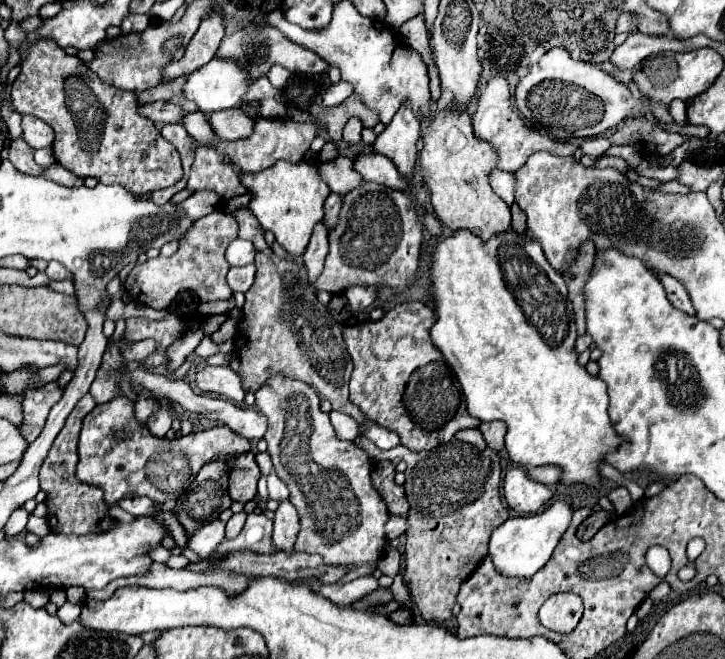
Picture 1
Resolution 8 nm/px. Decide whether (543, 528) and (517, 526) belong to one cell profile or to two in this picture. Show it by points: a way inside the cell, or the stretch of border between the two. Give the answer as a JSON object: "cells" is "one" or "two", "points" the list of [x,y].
{"cells":"one","points":[[530,528]]}

